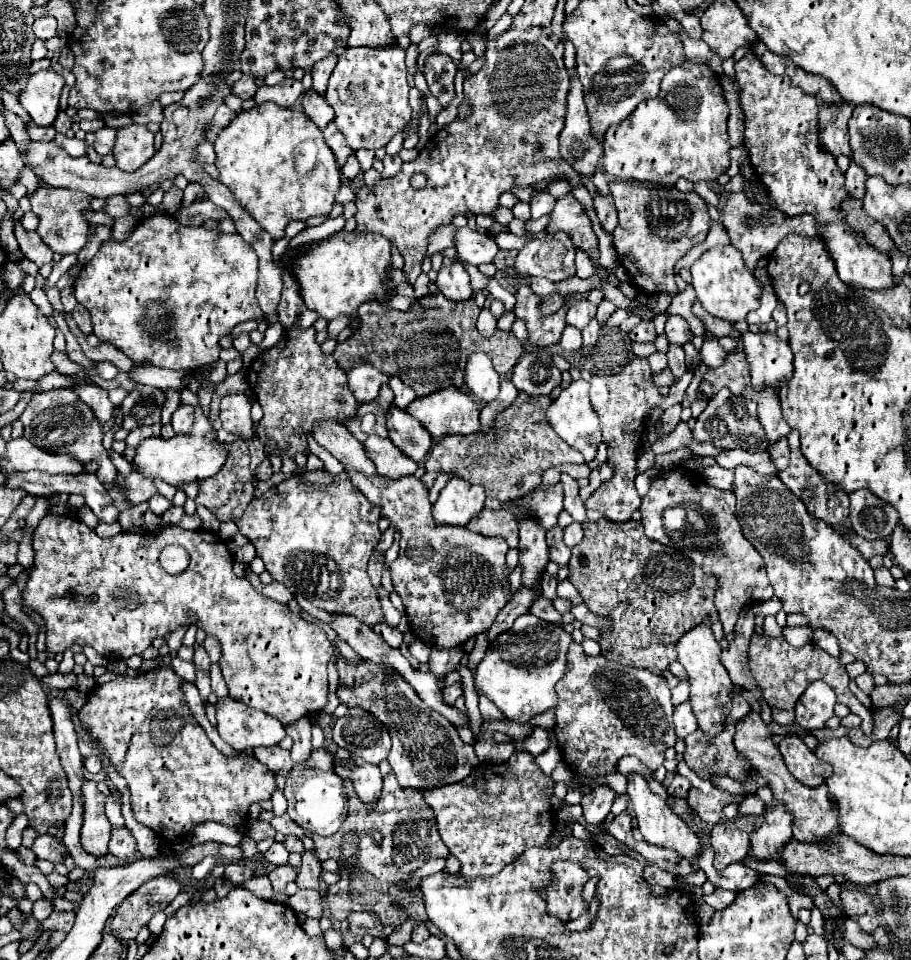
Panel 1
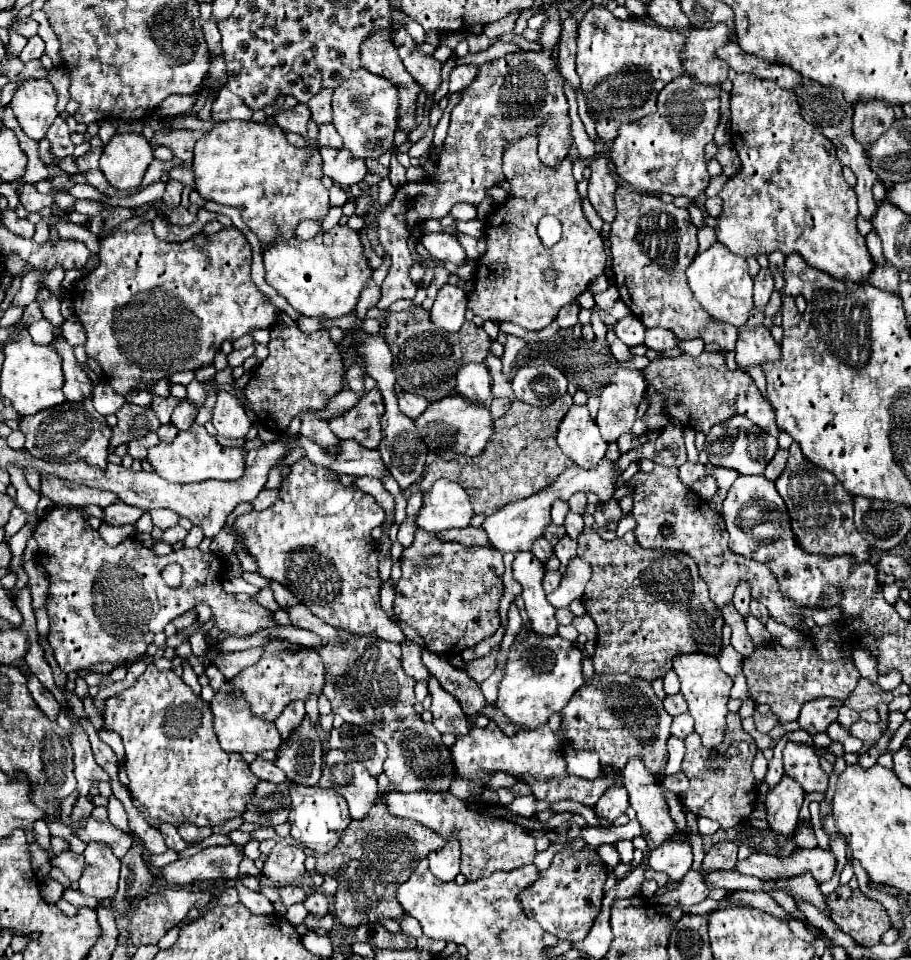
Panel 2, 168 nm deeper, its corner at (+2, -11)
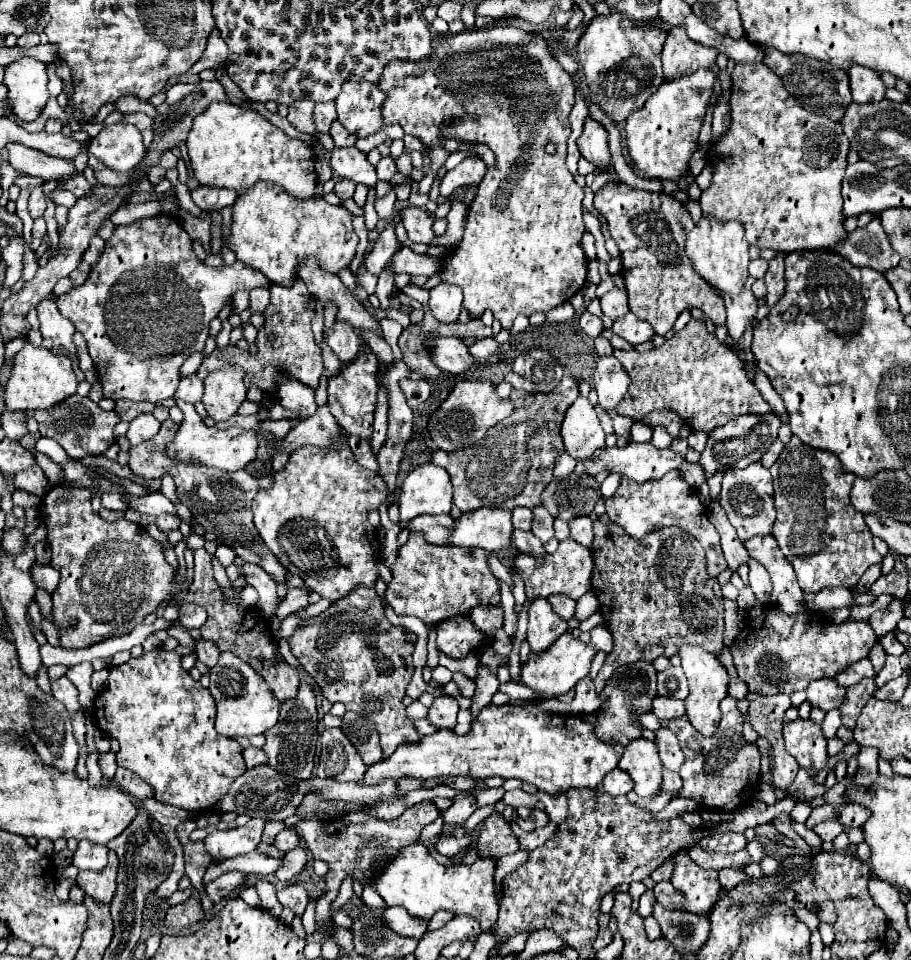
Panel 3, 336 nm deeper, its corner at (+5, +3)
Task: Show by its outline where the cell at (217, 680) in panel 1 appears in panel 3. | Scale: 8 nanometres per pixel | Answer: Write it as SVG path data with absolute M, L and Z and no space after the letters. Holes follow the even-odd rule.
M196 640L196 642L194 642L194 654L196 654L196 658L198 658L200 662L204 662L206 666L212 668L212 666L216 664L218 656L220 656L220 650L218 650L214 644L206 642L206 640Z

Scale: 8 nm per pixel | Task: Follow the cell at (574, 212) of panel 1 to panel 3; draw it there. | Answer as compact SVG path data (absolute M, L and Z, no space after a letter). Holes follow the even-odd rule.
M492 26L492 28L480 28L480 30L468 30L468 32L460 32L454 34L450 38L440 38L438 40L438 56L430 56L428 62L420 60L420 62L408 62L408 60L394 60L384 68L384 74L378 82L378 88L384 88L386 92L386 100L382 104L382 118L384 124L400 124L404 134L410 134L414 138L418 138L424 146L442 146L440 142L440 134L442 138L452 138L452 140L460 140L460 142L472 142L472 144L486 144L494 154L496 154L496 162L494 166L490 166L490 174L484 176L484 180L478 184L478 192L470 208L468 208L468 216L464 222L464 236L460 240L460 244L452 250L452 254L448 258L444 258L444 266L440 268L440 278L442 282L448 284L456 284L462 288L464 292L464 308L468 310L470 318L480 318L486 310L492 310L494 318L500 320L504 330L510 330L514 324L514 318L518 314L530 316L534 312L548 312L554 306L570 300L574 294L578 294L582 290L582 286L586 284L586 266L588 266L588 258L580 246L582 234L584 234L584 222L582 222L582 198L584 198L584 190L574 182L572 174L566 168L566 140L570 136L570 110L574 108L574 80L562 70L562 66L558 64L558 60L554 58L554 54L548 48L548 42L544 38L540 38L536 32L526 32L526 30L518 30L518 28L502 28L502 26ZM546 144L554 144L556 152L548 154L544 150Z

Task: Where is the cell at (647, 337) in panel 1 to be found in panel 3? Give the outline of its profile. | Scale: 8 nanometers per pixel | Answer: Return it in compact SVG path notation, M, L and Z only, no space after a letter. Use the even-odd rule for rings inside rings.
M612 288L610 292L606 292L600 298L600 306L602 306L602 312L612 320L618 320L630 312L626 290L620 290L620 288Z

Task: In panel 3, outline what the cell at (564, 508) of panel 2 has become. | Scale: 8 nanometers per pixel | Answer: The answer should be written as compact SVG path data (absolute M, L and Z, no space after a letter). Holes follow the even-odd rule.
M562 454L558 460L556 460L556 468L554 468L554 476L558 478L564 478L568 476L570 472L574 472L574 466L576 466L576 460L570 456L570 454Z

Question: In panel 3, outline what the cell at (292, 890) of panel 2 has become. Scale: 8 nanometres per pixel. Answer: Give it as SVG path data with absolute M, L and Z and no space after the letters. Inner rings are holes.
M294 884L294 886L280 888L278 890L278 900L284 908L294 910L296 916L302 916L304 910L306 910L306 904L308 904L308 894L300 884Z

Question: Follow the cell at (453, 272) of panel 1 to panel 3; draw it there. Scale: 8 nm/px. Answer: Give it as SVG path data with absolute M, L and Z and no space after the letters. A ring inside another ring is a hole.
M440 282L436 288L430 290L428 306L438 322L452 324L458 320L458 314L462 310L462 290L454 284Z

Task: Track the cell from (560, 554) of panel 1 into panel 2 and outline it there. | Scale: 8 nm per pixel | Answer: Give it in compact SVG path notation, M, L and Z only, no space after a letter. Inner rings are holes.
M541 538L541 540L535 542L535 546L531 548L531 552L533 552L541 562L547 562L547 560L553 556L553 546L551 546L545 538Z

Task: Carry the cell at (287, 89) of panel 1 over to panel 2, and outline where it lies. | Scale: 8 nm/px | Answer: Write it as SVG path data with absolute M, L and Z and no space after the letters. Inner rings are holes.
M297 104L293 110L277 110L275 112L275 124L281 126L285 132L297 132L307 134L307 120L311 118L307 104Z

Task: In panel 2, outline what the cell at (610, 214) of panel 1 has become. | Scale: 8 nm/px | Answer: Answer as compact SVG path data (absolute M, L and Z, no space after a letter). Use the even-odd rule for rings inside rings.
M605 156L595 158L591 164L591 178L589 178L589 200L593 204L593 208L597 210L599 218L605 224L611 224L615 218L615 190L617 190L617 182L613 180L611 172L609 172L609 164Z

